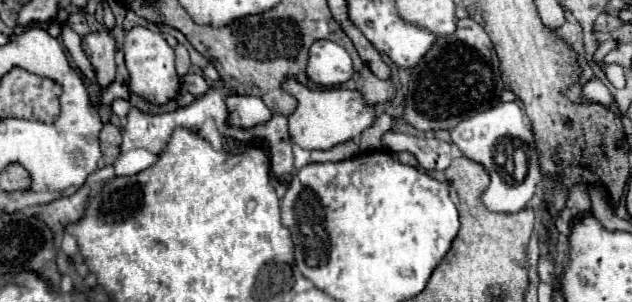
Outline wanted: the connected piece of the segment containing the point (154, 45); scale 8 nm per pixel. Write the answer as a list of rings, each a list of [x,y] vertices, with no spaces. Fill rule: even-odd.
[[[132,28],[124,38],[124,62],[130,74],[130,88],[134,94],[152,104],[170,102],[180,90],[180,76],[174,68],[174,50],[168,46],[160,32],[148,28]]]

